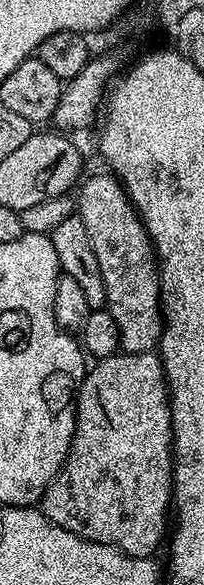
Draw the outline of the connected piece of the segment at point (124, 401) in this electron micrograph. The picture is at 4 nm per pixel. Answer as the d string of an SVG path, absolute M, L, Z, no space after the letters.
M117 352L99 359L95 365L85 373L76 395L76 431L68 460L46 488L38 506L51 522L86 540L114 546L131 558L151 558L160 541L161 546L165 541L173 505L172 408L164 365L156 352Z

